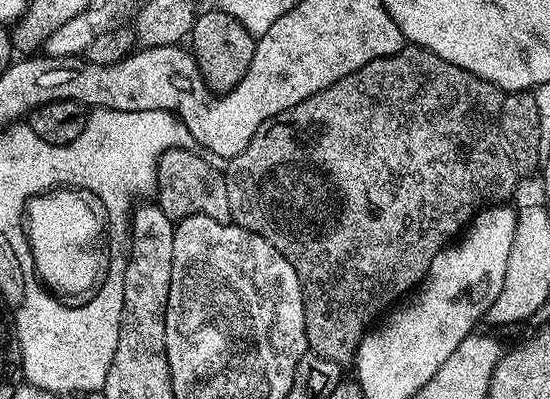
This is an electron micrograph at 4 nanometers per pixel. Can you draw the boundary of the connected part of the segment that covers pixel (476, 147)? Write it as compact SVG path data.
M409 43L395 55L377 57L371 63L351 71L351 75L343 75L343 79L331 83L331 87L323 87L323 91L303 99L303 103L267 119L259 131L255 131L251 143L247 143L239 155L231 158L229 169L226 168L224 174L232 224L271 243L271 247L275 247L275 251L279 251L279 255L283 255L283 259L295 267L303 295L308 352L331 359L331 363L342 367L352 366L362 339L374 324L373 317L380 318L394 302L416 290L429 273L431 259L435 259L435 255L439 255L439 251L446 248L482 209L510 200L519 174L501 137L501 104L504 98L505 93L498 85L483 79L478 73L467 71L435 55L435 51Z

